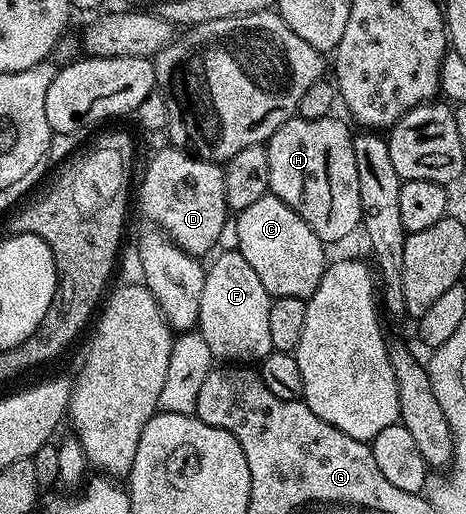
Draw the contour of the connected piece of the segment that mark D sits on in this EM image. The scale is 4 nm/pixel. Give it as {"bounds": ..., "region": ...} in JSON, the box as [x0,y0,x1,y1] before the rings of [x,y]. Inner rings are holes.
{"bounds":[136,148,228,256],"region":[[[169,148],[155,153],[146,166],[146,175],[142,178],[142,191],[137,191],[136,198],[142,201],[142,210],[151,218],[151,223],[165,230],[170,238],[182,250],[195,256],[203,256],[218,245],[218,237],[226,218],[228,207],[224,186],[223,167],[217,162],[195,156],[182,148]]]}

